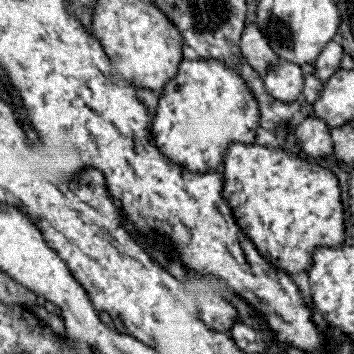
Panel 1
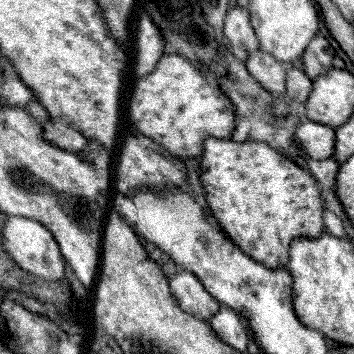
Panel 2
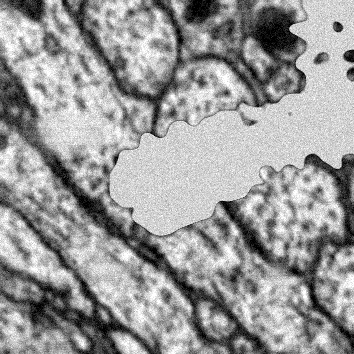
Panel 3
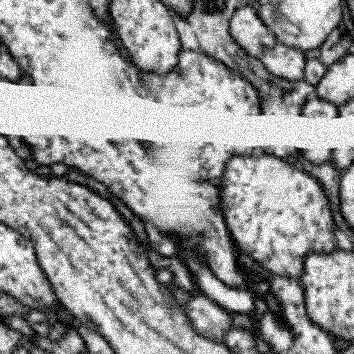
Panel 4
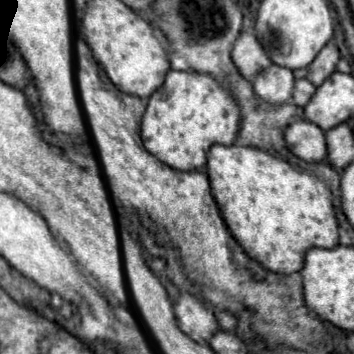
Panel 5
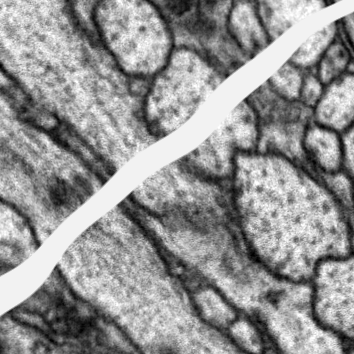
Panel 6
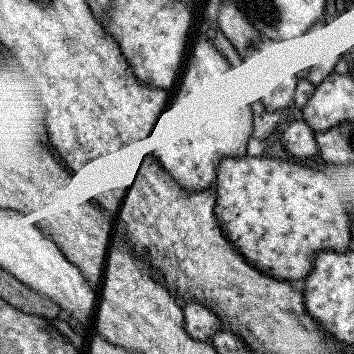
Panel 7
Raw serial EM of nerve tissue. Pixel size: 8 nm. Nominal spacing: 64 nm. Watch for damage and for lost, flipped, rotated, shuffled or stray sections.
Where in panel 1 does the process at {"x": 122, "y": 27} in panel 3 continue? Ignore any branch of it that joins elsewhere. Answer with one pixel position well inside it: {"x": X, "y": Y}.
{"x": 144, "y": 45}

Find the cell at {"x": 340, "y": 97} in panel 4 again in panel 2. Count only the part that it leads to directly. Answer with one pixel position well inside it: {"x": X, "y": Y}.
{"x": 335, "y": 96}

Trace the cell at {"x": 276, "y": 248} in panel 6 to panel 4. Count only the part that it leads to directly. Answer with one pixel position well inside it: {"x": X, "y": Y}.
{"x": 276, "y": 214}

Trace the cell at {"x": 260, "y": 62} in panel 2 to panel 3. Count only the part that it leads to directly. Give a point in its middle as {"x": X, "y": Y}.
{"x": 283, "y": 87}

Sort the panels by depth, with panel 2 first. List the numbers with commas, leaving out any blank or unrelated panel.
2, 6, 4, 5, 1, 7, 3

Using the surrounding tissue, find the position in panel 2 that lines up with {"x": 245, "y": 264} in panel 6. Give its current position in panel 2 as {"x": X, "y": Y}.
{"x": 218, "y": 243}

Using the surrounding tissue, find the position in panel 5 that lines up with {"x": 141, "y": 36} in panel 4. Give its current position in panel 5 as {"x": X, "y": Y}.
{"x": 119, "y": 53}

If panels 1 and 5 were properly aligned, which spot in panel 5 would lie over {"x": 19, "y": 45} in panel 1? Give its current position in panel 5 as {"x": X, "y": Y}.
{"x": 43, "y": 32}

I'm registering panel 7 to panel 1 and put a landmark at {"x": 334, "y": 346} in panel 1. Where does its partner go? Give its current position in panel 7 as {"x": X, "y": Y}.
{"x": 328, "y": 353}

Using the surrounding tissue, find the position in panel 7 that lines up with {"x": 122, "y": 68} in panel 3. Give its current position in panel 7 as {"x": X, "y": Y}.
{"x": 141, "y": 65}

